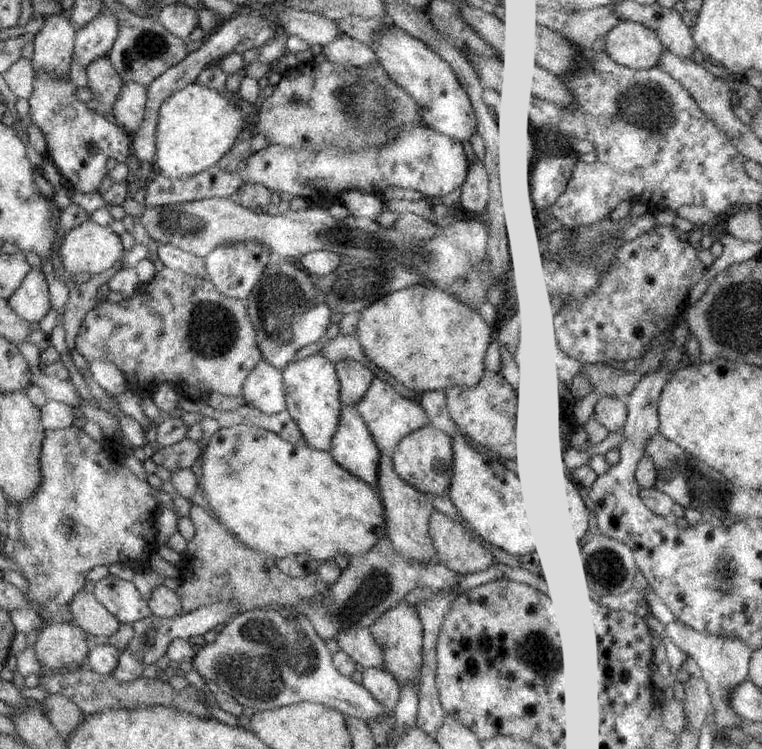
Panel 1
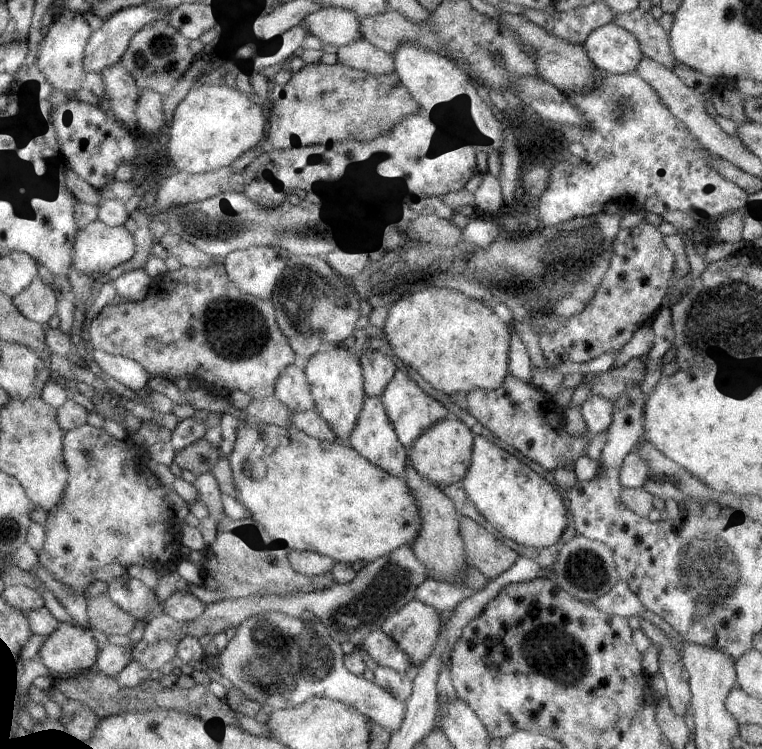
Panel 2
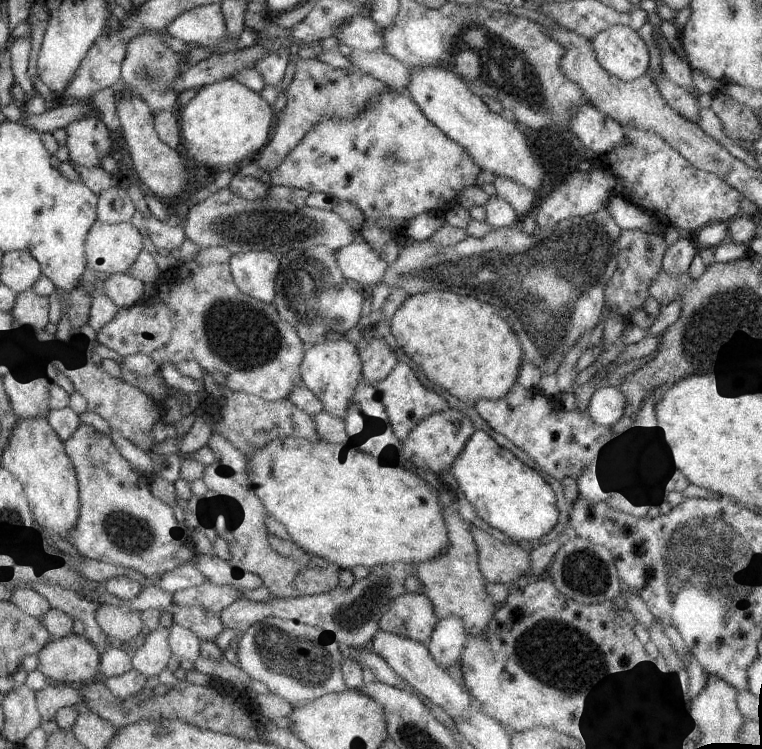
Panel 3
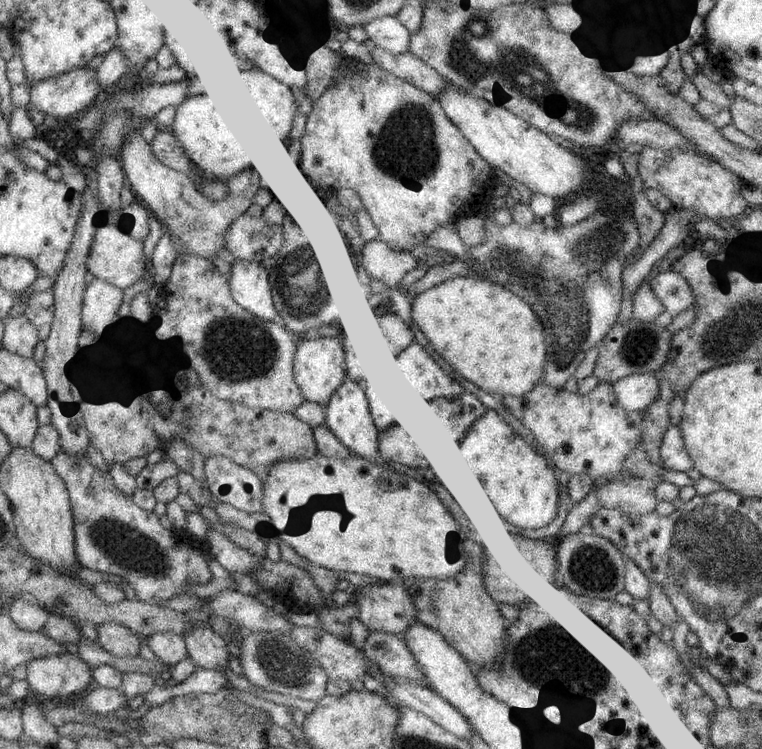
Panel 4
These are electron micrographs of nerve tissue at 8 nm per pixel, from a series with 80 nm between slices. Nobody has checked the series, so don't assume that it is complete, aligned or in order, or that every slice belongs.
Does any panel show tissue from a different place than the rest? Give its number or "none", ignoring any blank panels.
none

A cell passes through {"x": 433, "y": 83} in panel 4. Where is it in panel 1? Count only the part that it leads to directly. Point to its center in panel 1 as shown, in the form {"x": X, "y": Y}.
{"x": 348, "y": 53}

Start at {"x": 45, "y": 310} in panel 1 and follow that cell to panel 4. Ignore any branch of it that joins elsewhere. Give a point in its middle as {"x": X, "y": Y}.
{"x": 22, "y": 335}

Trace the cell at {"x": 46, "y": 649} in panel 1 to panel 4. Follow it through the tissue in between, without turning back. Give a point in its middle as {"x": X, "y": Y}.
{"x": 59, "y": 678}

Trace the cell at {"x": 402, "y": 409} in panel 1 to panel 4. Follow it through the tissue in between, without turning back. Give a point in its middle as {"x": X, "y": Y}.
{"x": 417, "y": 379}

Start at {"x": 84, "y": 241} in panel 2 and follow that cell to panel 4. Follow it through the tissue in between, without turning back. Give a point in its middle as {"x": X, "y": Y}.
{"x": 118, "y": 258}

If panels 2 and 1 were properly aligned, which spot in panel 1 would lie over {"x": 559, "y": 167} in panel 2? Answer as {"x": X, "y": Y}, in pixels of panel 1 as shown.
{"x": 576, "y": 165}

